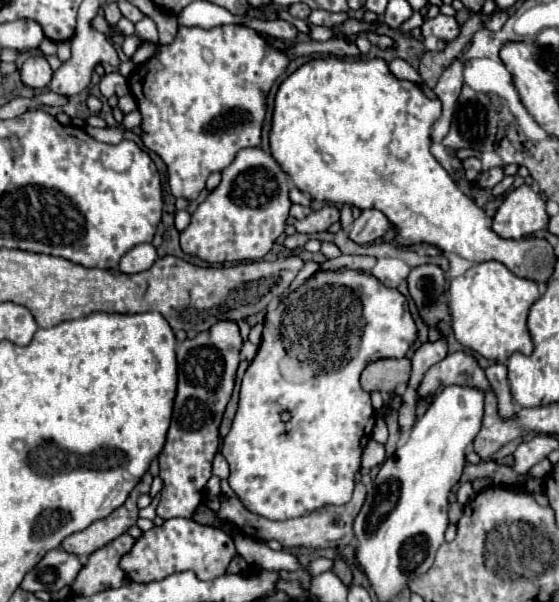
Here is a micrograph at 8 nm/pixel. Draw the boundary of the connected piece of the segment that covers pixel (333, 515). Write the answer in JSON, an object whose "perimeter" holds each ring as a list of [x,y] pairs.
{"perimeter":[[[358,482],[352,500],[350,500],[348,504],[344,504],[344,506],[324,506],[324,508],[314,510],[314,512],[308,514],[308,516],[300,516],[300,518],[292,518],[292,520],[284,520],[284,522],[274,522],[274,520],[268,520],[268,518],[262,518],[262,516],[250,512],[250,510],[244,508],[244,504],[234,496],[234,498],[228,498],[228,500],[222,502],[218,516],[220,516],[222,520],[234,522],[234,524],[240,526],[242,530],[246,530],[246,534],[250,534],[254,540],[262,540],[262,542],[278,540],[282,546],[288,546],[288,548],[294,548],[294,546],[328,548],[328,546],[336,546],[338,540],[346,538],[346,536],[352,536],[352,522],[354,522],[354,518],[358,516],[360,508],[362,508],[362,504],[364,504],[364,498],[366,498],[366,486],[364,486],[362,482]]]}

